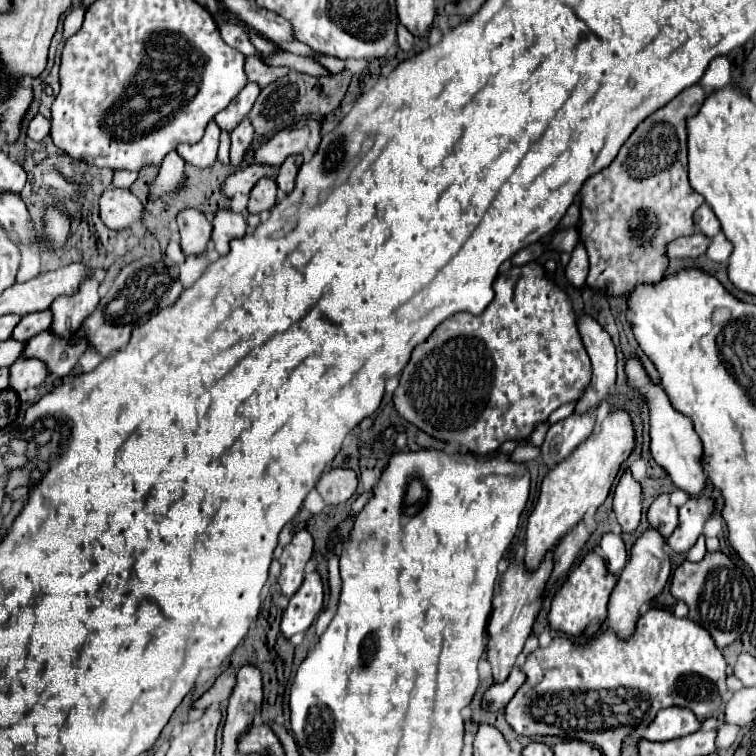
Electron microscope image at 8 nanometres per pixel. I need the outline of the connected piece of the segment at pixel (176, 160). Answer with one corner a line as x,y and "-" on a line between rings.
170,151
166,159
160,165
160,171
156,179
150,185
150,197
152,199
162,199
172,193
180,193
186,183
186,173
184,173
184,161
176,151

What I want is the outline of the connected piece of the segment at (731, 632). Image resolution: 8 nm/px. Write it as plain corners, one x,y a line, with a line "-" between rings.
722,551
706,553
700,563
684,561
672,575
670,593
674,599
682,599
688,605
688,619
702,625
714,637
718,649
724,649
726,645
736,641
748,625
752,611
750,585
742,571

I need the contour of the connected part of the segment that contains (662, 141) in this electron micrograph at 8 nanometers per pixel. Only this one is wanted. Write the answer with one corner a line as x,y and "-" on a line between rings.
700,85
684,89
674,101
646,117
616,159
580,189
578,235
590,259
586,285
602,295
628,299
636,285
658,283
668,267
668,243
694,233
692,215
704,197
688,183
686,119
698,113
704,99

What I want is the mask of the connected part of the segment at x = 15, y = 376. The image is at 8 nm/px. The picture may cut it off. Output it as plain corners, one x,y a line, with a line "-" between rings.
20,359
10,367
10,387
14,391
24,391
28,387
40,387
48,377
48,367
40,359

